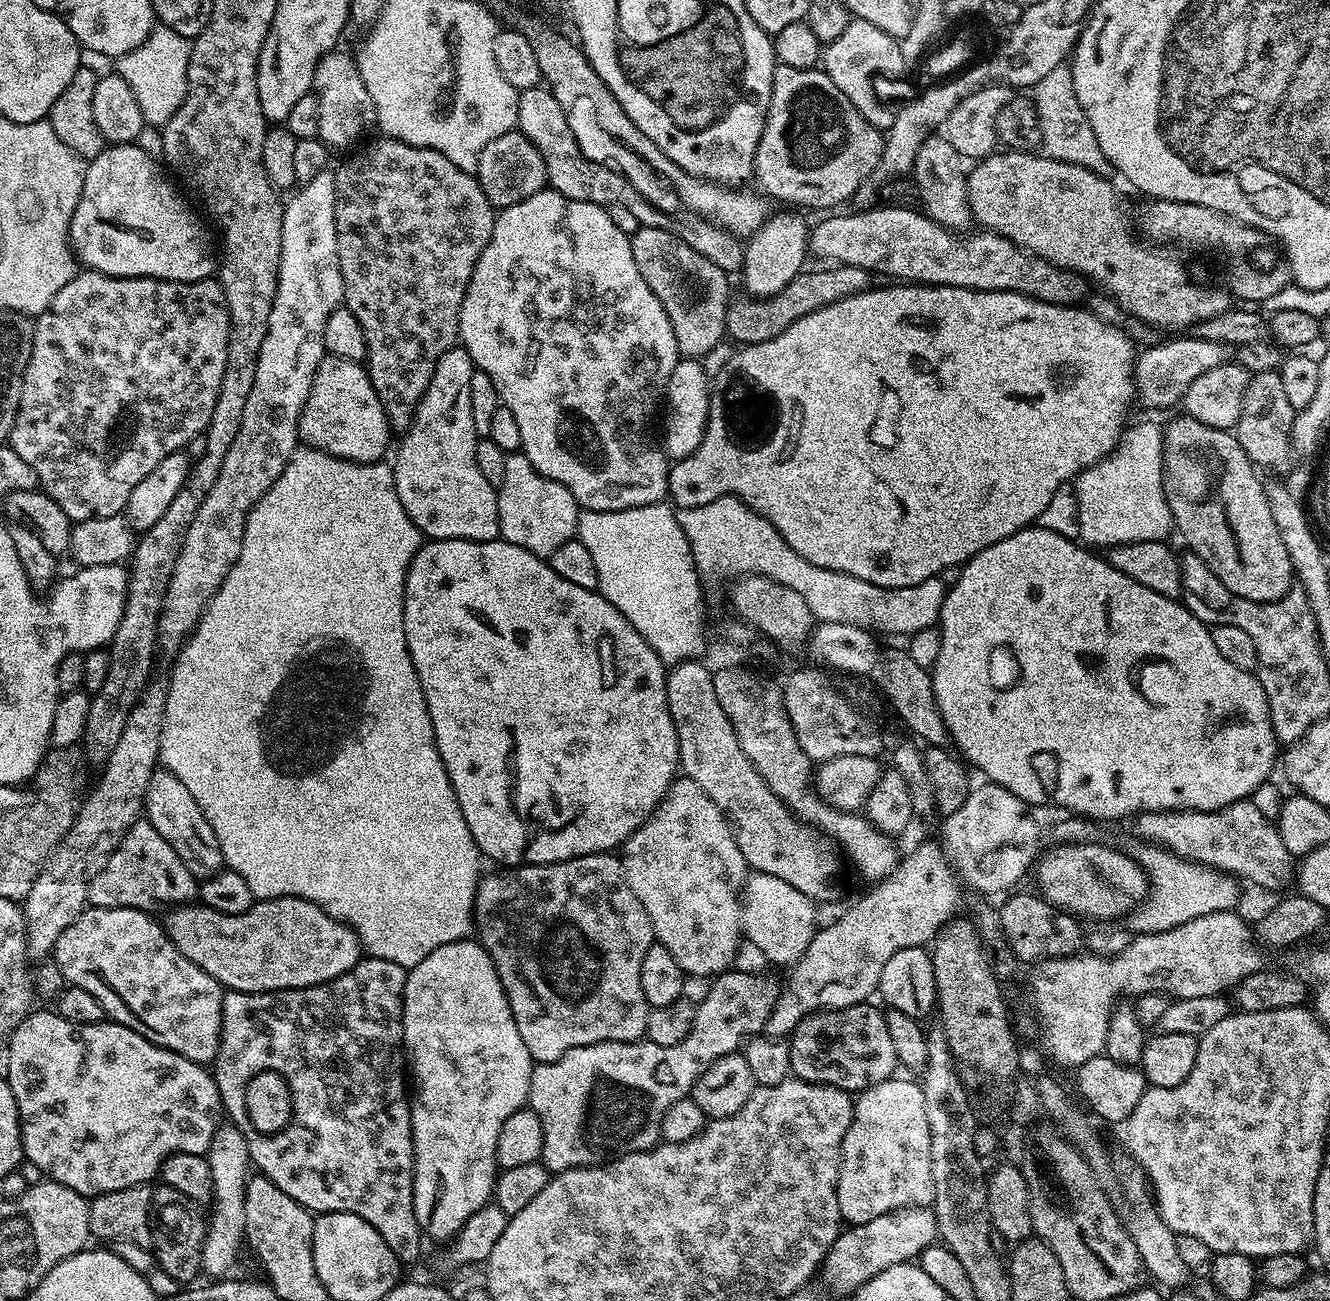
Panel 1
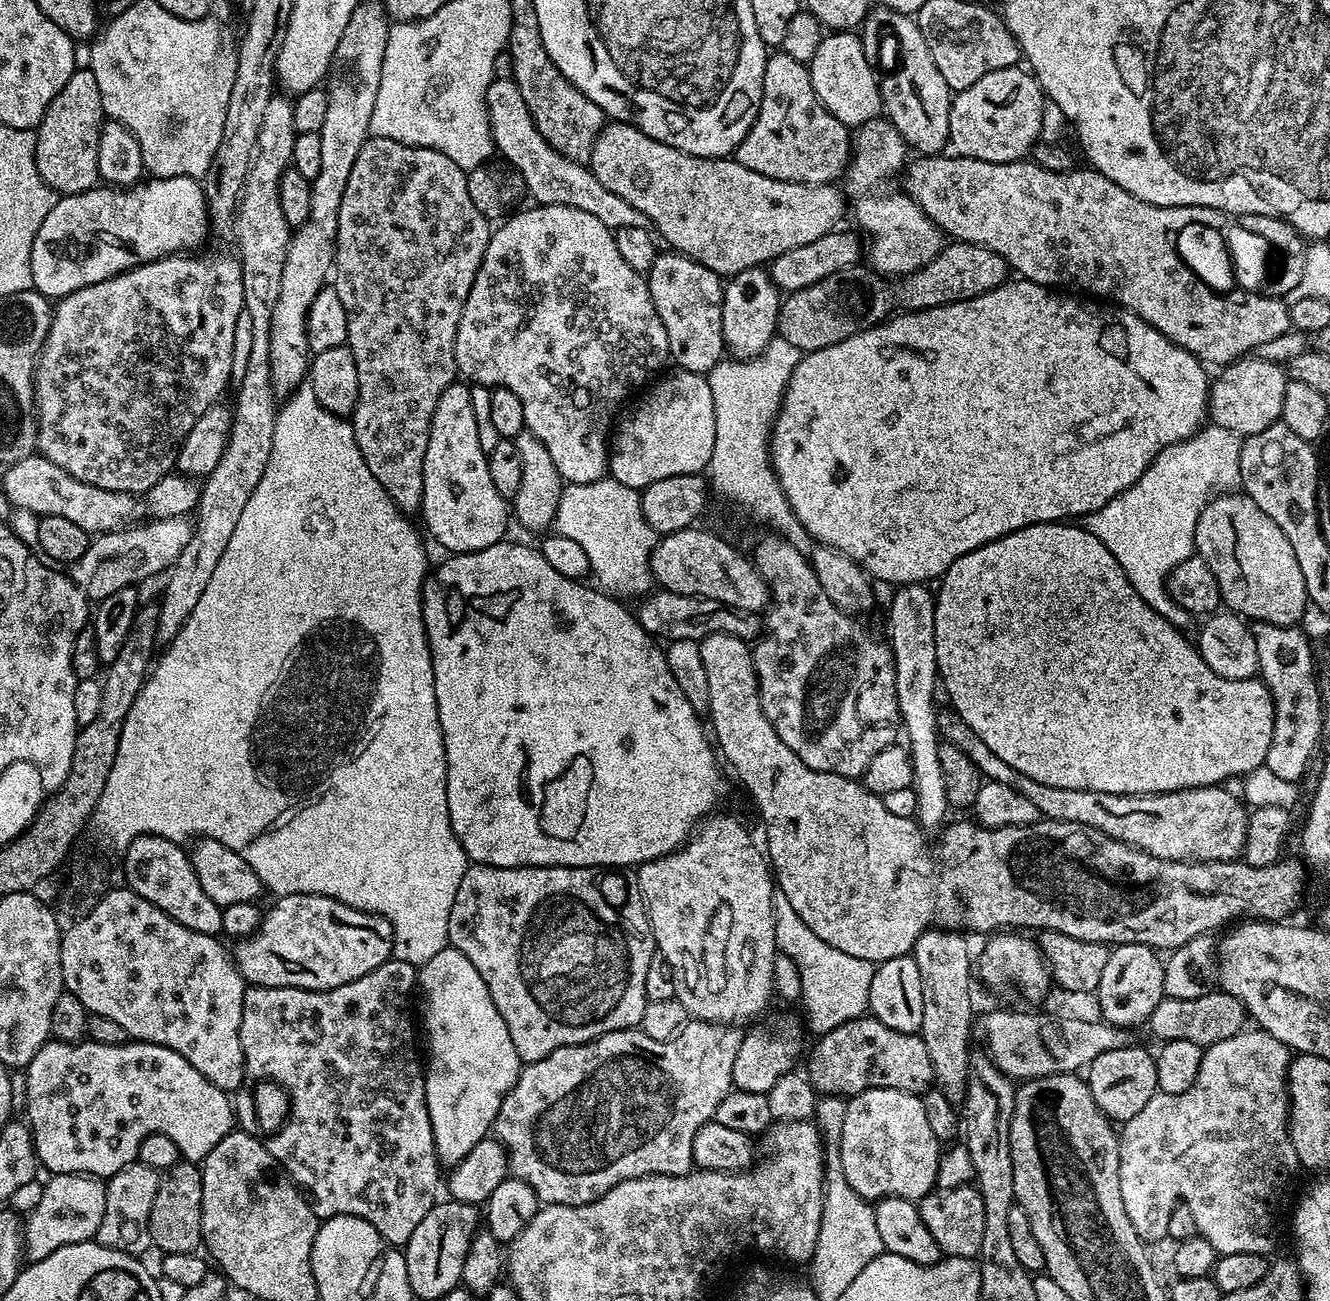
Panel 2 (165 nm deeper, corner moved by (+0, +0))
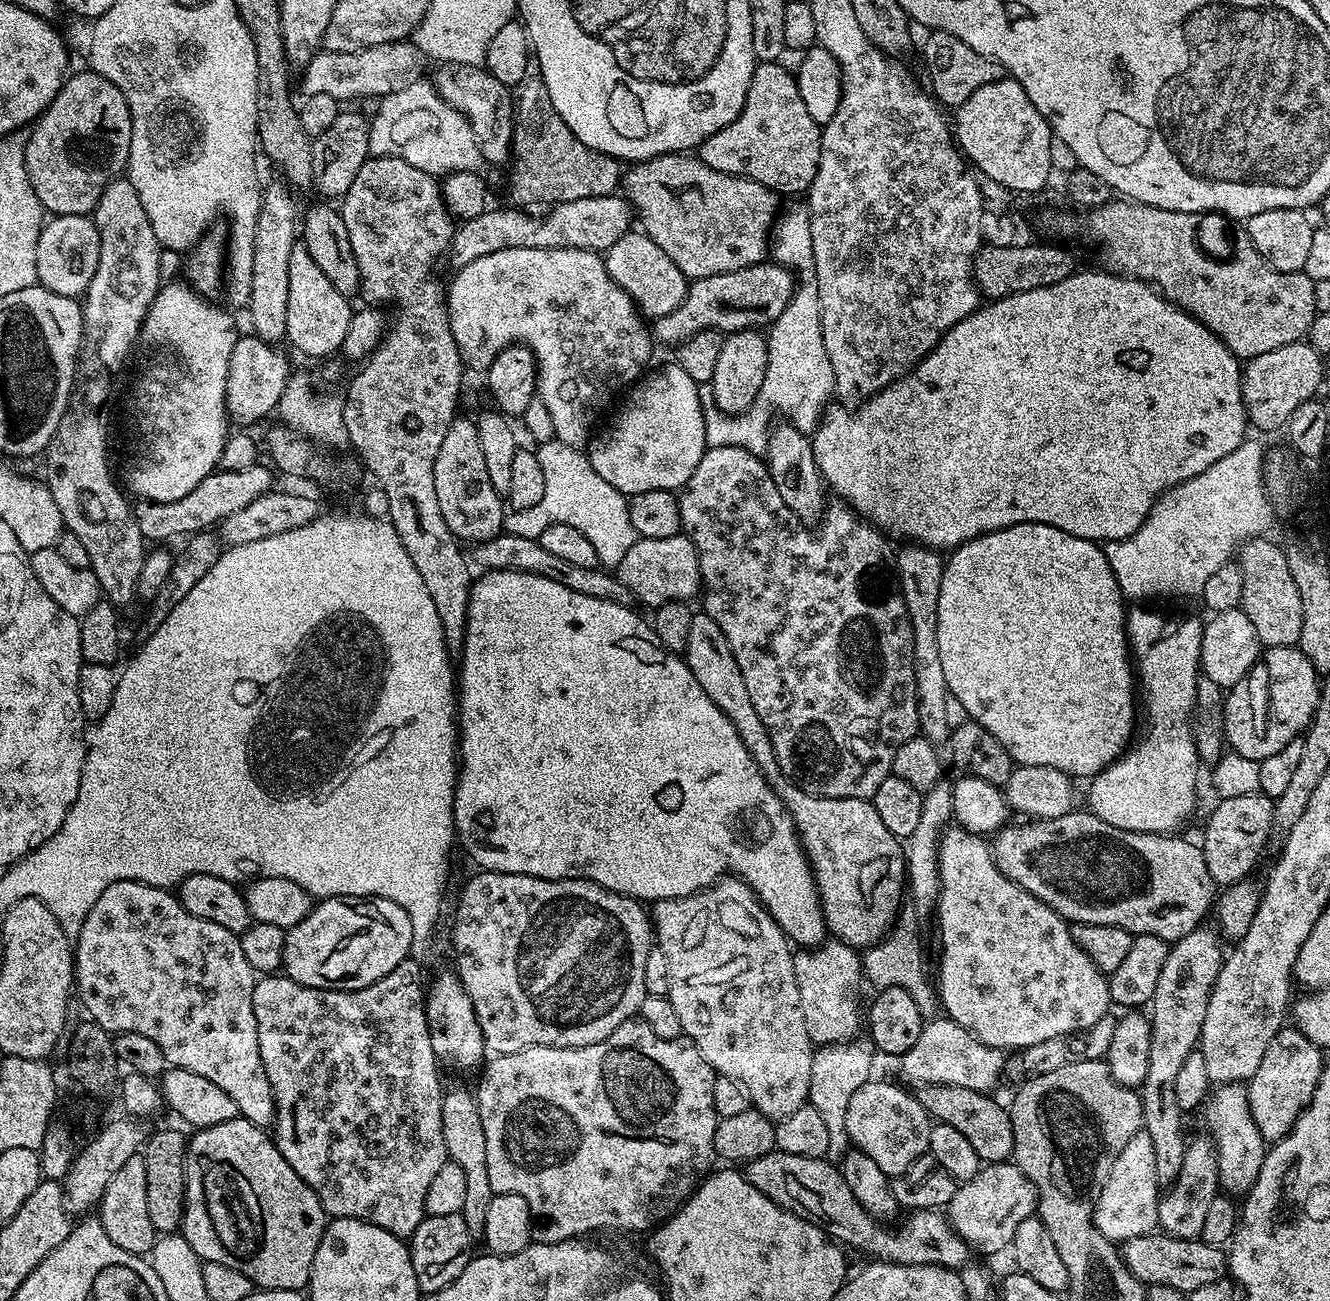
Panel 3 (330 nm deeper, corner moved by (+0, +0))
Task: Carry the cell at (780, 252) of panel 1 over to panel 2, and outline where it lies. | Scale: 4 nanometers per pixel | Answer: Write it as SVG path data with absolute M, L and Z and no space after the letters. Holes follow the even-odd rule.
M763 267L747 268L738 273L737 276L731 277L724 284L724 305L722 306L722 338L727 355L733 360L752 360L762 350L766 350L772 337L777 335L776 323L782 303L782 293L777 288L776 283L772 281L771 275Z

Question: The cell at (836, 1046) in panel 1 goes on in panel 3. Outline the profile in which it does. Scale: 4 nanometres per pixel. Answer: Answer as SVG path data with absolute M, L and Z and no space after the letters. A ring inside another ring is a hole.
M926 1084L917 1087L914 1095L933 1121L954 1126L954 1130L966 1134L966 1142L974 1146L974 1154L978 1154L984 1164L1003 1164L1012 1160L1014 1130L1009 1109L1005 1105L1003 1108L998 1101L991 1100L989 1093L961 1086Z

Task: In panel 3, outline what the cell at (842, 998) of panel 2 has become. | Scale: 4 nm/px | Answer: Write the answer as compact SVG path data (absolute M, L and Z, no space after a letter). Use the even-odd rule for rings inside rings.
M857 1038L843 1044L826 1044L817 1047L812 1053L807 1103L818 1110L826 1126L830 1137L829 1157L839 1158L850 1147L846 1130L846 1109L850 1107L850 1098L854 1098L854 1093L862 1090L862 1086L873 1079L872 1052L874 1053L874 1045L871 1039Z

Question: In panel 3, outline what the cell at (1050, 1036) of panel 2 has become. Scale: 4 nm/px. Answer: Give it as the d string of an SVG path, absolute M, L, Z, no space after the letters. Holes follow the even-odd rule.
M936 1016L925 1023L921 1034L918 1036L918 1041L914 1042L914 1046L910 1050L904 1052L899 1064L903 1074L908 1079L914 1081L914 1084L922 1086L926 1084L961 1086L970 1090L987 1093L993 1091L992 1088L1006 1070L1006 1058L1001 1049L986 1046L969 1034L964 1027L959 1026L958 1023L945 1016Z

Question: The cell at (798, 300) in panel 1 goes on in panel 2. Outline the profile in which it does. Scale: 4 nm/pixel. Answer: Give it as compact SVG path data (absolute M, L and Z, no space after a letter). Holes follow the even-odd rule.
M959 242L945 243L930 263L899 278L873 274L865 268L846 268L838 274L830 274L830 278L822 278L822 282L814 282L814 286L806 286L806 290L787 293L776 323L778 335L802 354L807 354L834 346L863 328L883 322L899 308L919 312L922 308L978 298L978 294L994 290L1010 276L1008 263L997 252Z

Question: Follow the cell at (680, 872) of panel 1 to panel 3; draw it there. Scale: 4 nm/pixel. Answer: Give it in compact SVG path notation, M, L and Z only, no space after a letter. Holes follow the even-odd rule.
M721 878L716 883L682 898L657 900L650 908L650 924L654 929L655 943L666 954L666 962L670 965L670 990L668 1000L674 1006L678 1019L682 1021L682 1033L691 1040L692 1045L700 1051L702 1058L710 1062L710 1066L719 1075L738 1082L746 1090L751 1107L775 1122L794 1114L794 1110L802 1107L808 1098L810 1090L810 1066L814 1045L810 1034L806 1034L806 1018L802 1018L802 1002L798 998L798 986L794 982L794 952L790 941L778 926L776 918L768 913L768 909L756 897L749 884L735 878Z

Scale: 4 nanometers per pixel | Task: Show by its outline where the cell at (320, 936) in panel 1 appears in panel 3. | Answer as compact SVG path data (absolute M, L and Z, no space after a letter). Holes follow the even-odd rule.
M329 896L312 907L302 922L285 931L282 972L302 986L325 988L331 992L357 992L390 974L394 966L409 959L411 952L410 914L406 914L398 902L377 896Z

